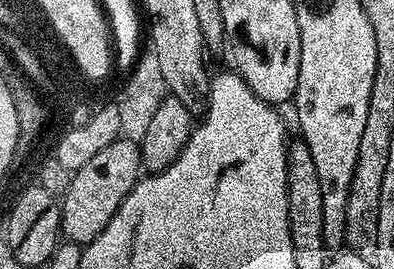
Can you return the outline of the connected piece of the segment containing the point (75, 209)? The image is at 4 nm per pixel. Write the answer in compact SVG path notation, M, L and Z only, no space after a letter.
M119 139L108 143L104 151L99 151L84 167L73 170L68 191L60 199L62 210L61 236L75 241L78 247L85 247L108 227L112 215L120 203L132 191L132 187L143 176L142 151L135 142Z

